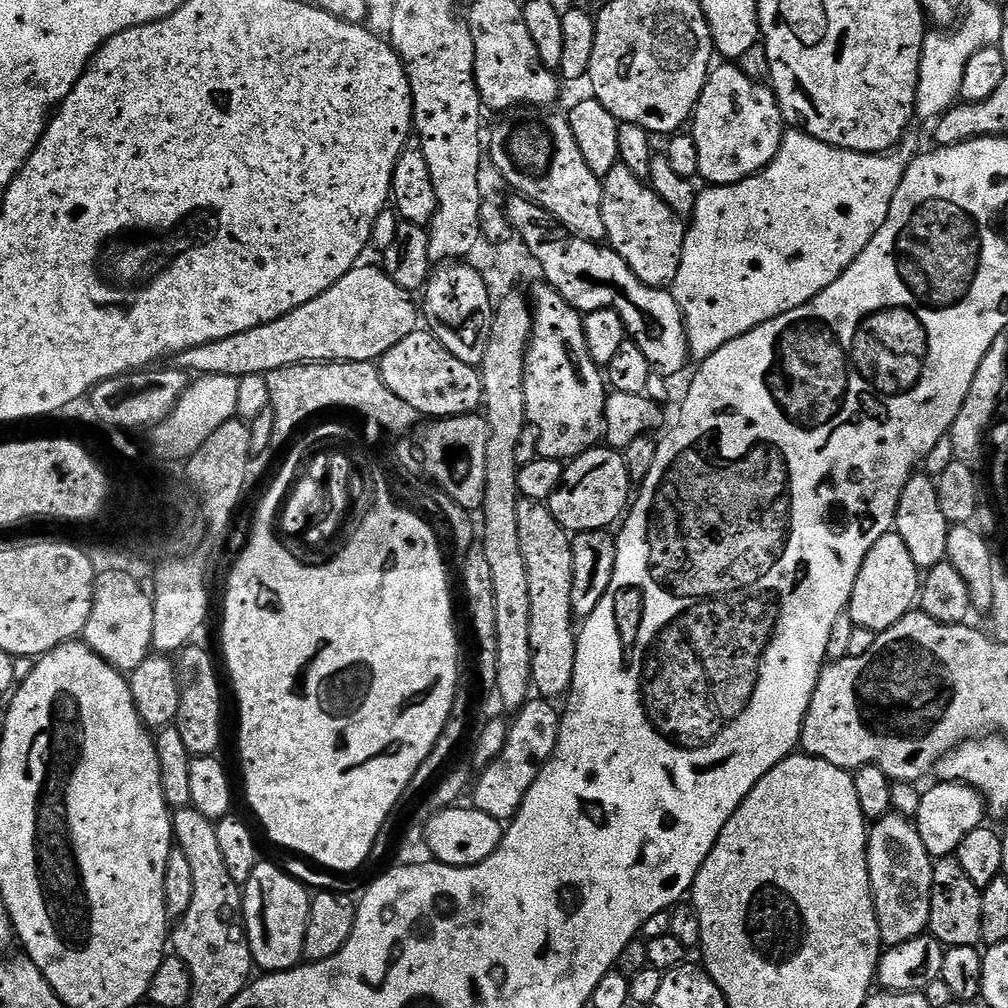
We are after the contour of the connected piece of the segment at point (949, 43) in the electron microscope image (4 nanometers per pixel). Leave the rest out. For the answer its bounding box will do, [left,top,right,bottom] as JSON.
[916,3,1001,121]

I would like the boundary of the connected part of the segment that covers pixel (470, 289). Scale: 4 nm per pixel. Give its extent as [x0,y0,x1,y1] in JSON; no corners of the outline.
[422,262,494,366]

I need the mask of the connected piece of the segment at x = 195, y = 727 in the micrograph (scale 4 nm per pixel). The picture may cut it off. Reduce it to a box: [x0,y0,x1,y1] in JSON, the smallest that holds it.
[174,647,220,757]

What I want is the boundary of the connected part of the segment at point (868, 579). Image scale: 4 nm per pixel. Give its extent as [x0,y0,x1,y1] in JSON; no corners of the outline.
[846,530,921,634]

